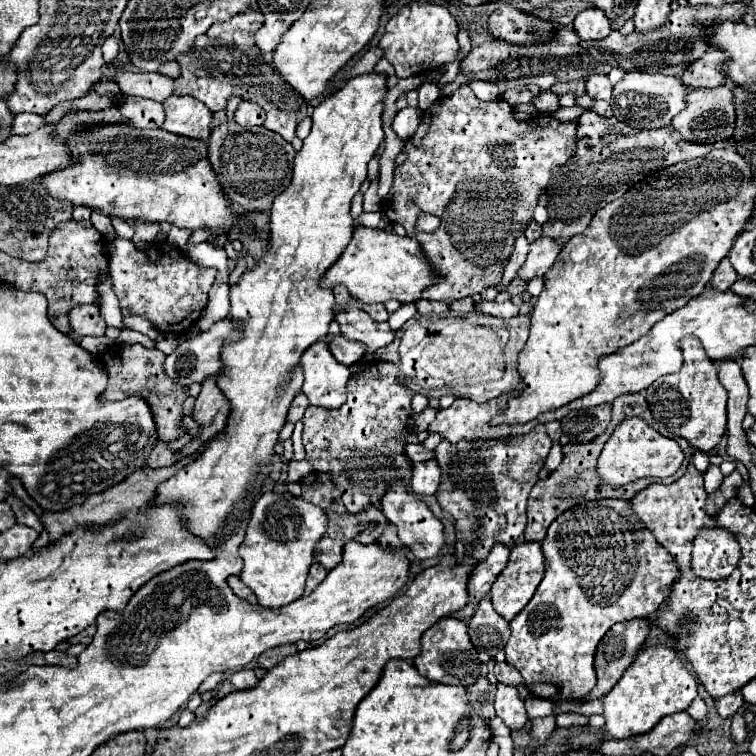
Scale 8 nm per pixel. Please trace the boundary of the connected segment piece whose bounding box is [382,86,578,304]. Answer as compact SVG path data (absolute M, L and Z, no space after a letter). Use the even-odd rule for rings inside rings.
M460 86L450 98L436 100L424 112L422 124L406 142L406 162L394 170L394 184L388 192L388 200L382 200L382 212L388 220L402 224L408 234L418 238L426 258L442 276L440 284L424 290L424 300L442 300L450 304L480 294L488 286L500 284L504 266L514 250L514 238L518 230L524 232L532 222L532 212L540 194L548 186L548 176L576 154L576 130L578 118L572 122L560 122L550 114L538 112L532 118L520 120L514 116L514 110L506 100L478 100L470 86ZM420 212L440 218L440 228L430 234L416 232Z

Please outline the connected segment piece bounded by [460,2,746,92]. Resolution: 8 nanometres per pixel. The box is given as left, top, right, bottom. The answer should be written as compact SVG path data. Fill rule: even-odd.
M724 4L724 6L684 6L674 10L662 28L640 34L632 32L630 36L622 36L620 32L612 32L610 36L594 42L580 40L570 26L558 24L556 36L544 44L510 44L502 40L486 42L478 48L472 48L470 54L462 60L462 74L470 80L488 80L494 82L500 92L516 86L538 84L548 90L556 82L570 82L578 78L588 78L592 74L608 74L612 66L624 66L626 72L660 72L666 76L678 76L692 60L700 58L708 44L704 42L704 28L692 24L696 20L722 22L722 20L738 20L744 14L746 4Z

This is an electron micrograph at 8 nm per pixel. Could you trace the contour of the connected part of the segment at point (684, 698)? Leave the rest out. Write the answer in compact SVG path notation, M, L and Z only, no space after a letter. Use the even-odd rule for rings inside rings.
M658 644L642 648L634 664L624 672L618 684L604 696L604 730L612 738L632 738L638 734L650 732L664 716L686 710L692 700L698 696L698 684L690 670L682 664L676 650L670 646Z

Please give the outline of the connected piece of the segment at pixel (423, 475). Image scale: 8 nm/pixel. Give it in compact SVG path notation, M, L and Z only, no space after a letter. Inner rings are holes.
M436 460L418 462L412 466L412 492L414 494L436 494L440 484L440 466Z

